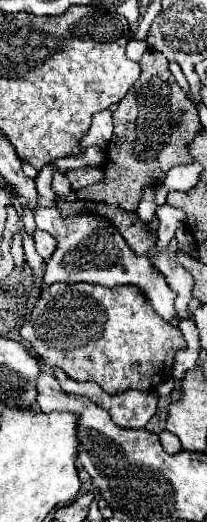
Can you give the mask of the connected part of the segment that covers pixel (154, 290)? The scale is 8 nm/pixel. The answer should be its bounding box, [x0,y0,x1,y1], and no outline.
[35,166,179,326]

